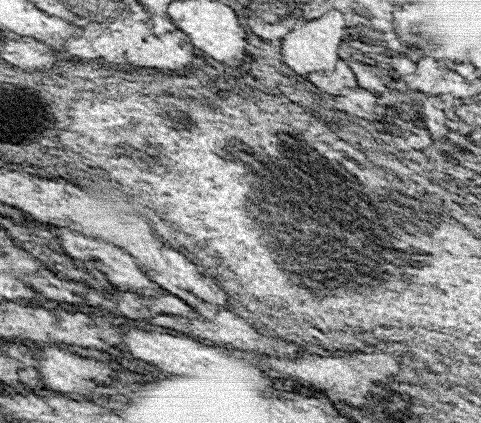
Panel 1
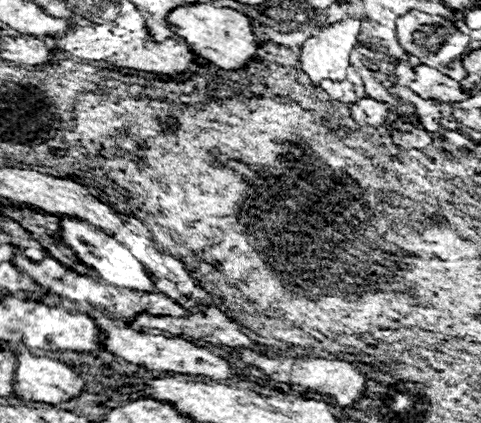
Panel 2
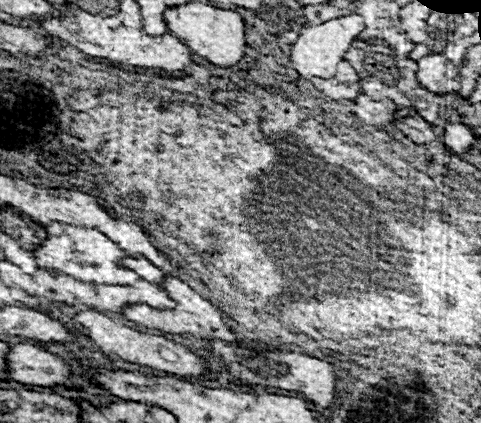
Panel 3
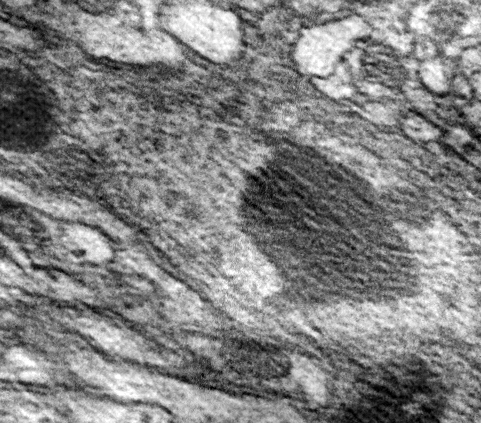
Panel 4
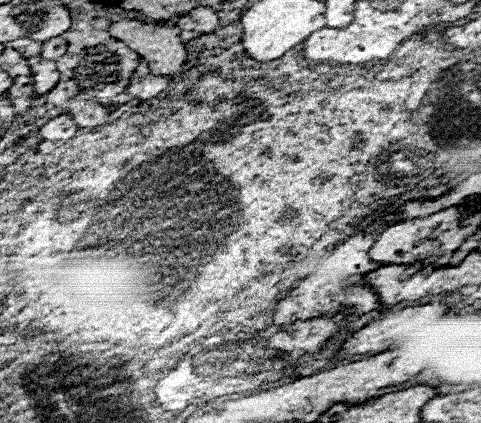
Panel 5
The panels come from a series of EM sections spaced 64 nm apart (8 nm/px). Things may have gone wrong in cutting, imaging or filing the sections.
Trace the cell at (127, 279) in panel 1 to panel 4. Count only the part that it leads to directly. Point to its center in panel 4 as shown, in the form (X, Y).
(75, 248)

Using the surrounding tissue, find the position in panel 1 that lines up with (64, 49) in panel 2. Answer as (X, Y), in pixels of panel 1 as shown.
(64, 50)

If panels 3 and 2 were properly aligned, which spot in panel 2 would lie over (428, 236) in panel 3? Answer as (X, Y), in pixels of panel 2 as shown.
(427, 242)

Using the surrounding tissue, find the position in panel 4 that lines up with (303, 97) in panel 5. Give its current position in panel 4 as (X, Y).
(177, 97)

